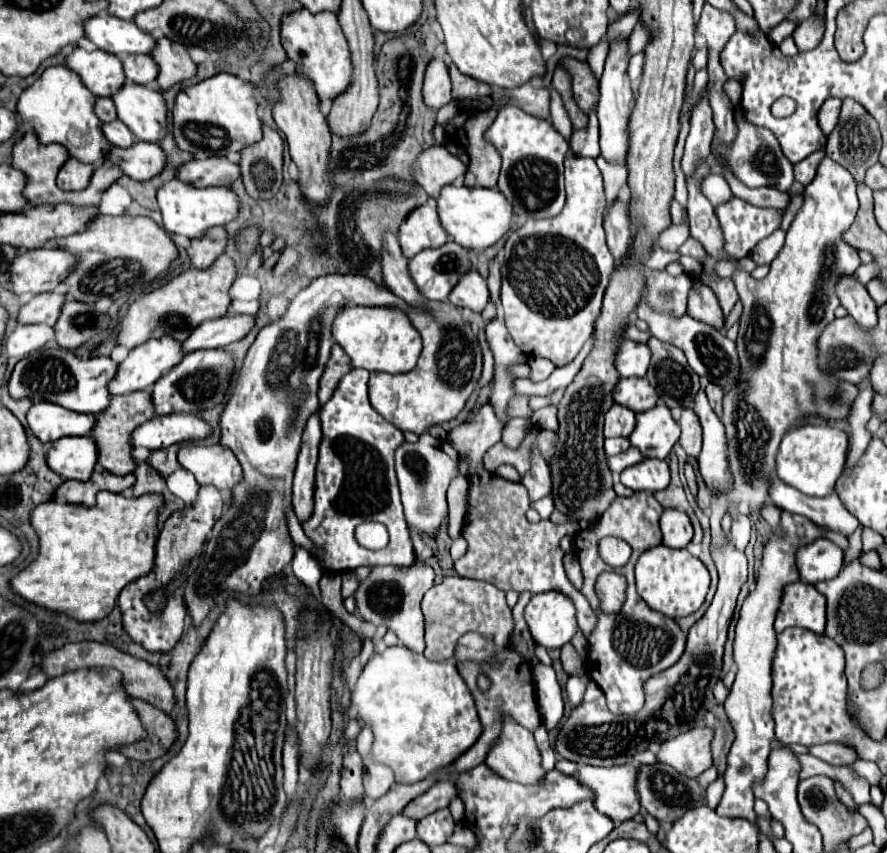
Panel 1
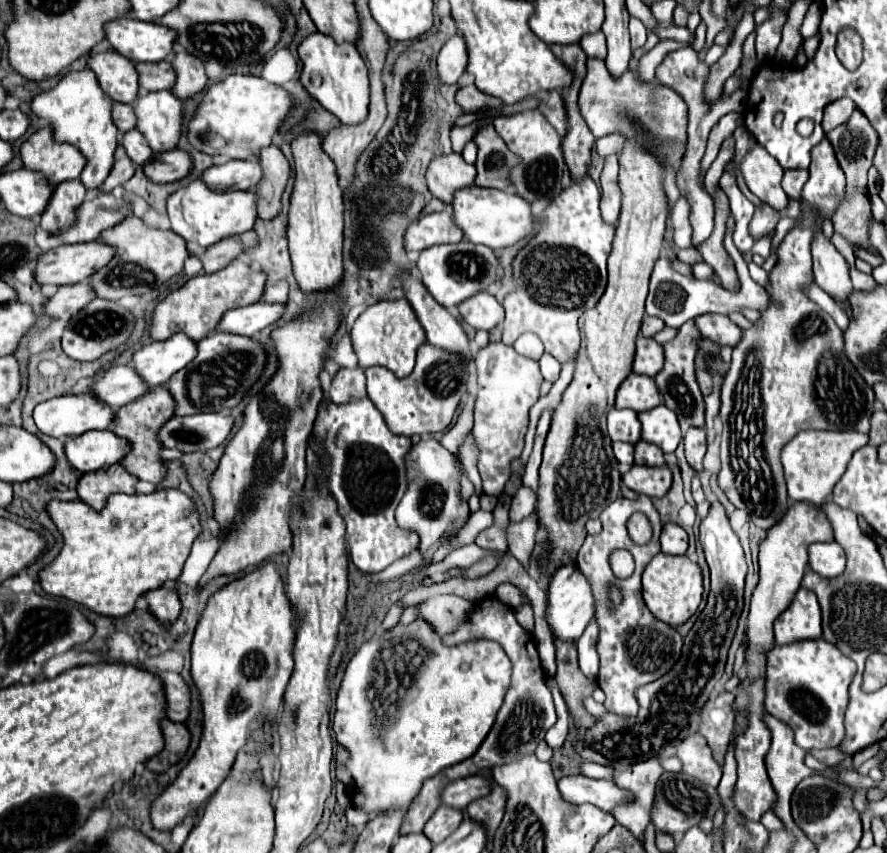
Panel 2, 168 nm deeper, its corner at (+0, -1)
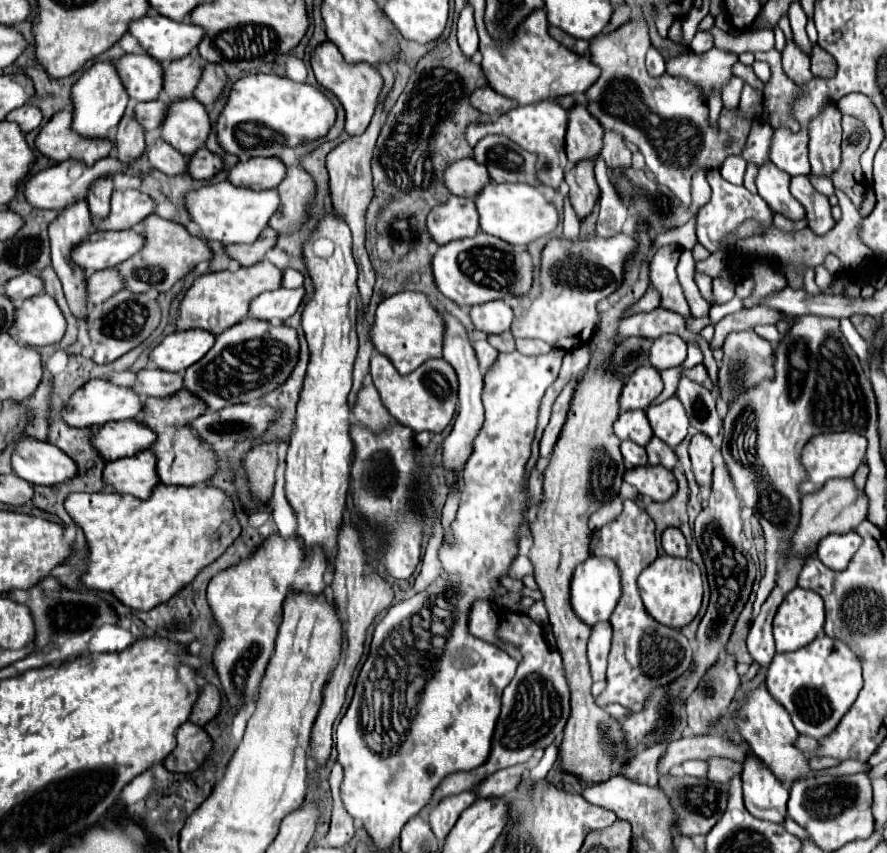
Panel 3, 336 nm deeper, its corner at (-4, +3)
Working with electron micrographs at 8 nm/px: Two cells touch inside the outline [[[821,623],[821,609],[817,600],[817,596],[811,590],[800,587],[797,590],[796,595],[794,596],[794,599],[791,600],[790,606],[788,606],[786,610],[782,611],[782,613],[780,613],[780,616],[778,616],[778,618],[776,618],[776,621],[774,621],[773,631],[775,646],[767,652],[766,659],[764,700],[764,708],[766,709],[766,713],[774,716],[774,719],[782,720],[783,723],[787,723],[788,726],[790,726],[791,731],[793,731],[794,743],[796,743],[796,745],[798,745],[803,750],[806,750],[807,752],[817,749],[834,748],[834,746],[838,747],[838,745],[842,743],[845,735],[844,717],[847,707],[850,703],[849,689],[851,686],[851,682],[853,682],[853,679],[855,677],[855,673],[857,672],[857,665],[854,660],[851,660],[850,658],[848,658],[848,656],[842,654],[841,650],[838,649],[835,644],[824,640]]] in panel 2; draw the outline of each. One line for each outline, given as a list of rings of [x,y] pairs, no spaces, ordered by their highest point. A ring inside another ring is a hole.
[[[799,588],[790,606],[780,613],[773,625],[775,646],[823,637],[821,609],[811,590]]]
[[[824,638],[803,640],[789,645],[774,646],[767,652],[764,708],[774,719],[787,723],[793,731],[794,743],[807,752],[838,747],[845,735],[844,717],[850,703],[849,689],[857,672],[854,660]]]

